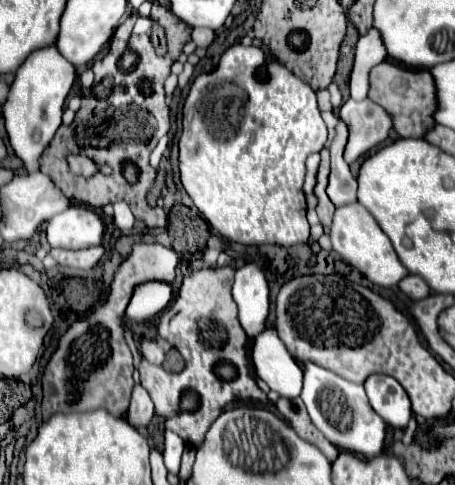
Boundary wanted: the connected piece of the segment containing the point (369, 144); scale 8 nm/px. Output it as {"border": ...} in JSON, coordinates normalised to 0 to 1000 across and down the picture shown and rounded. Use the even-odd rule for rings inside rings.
{"border":[[[767,202],[749,219],[749,243],[767,260],[767,293],[754,318],[763,338],[776,338],[789,322],[833,301],[859,268],[855,235],[837,219],[824,219],[811,202],[798,210]]]}

